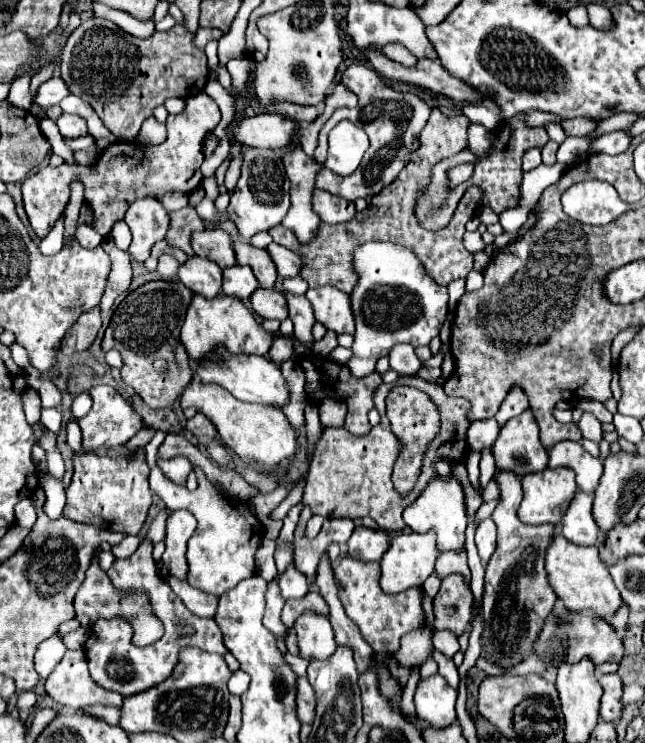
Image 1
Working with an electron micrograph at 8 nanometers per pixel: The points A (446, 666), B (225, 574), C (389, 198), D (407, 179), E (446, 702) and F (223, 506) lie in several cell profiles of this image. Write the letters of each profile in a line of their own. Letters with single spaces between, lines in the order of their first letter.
A
B F
C D
E

